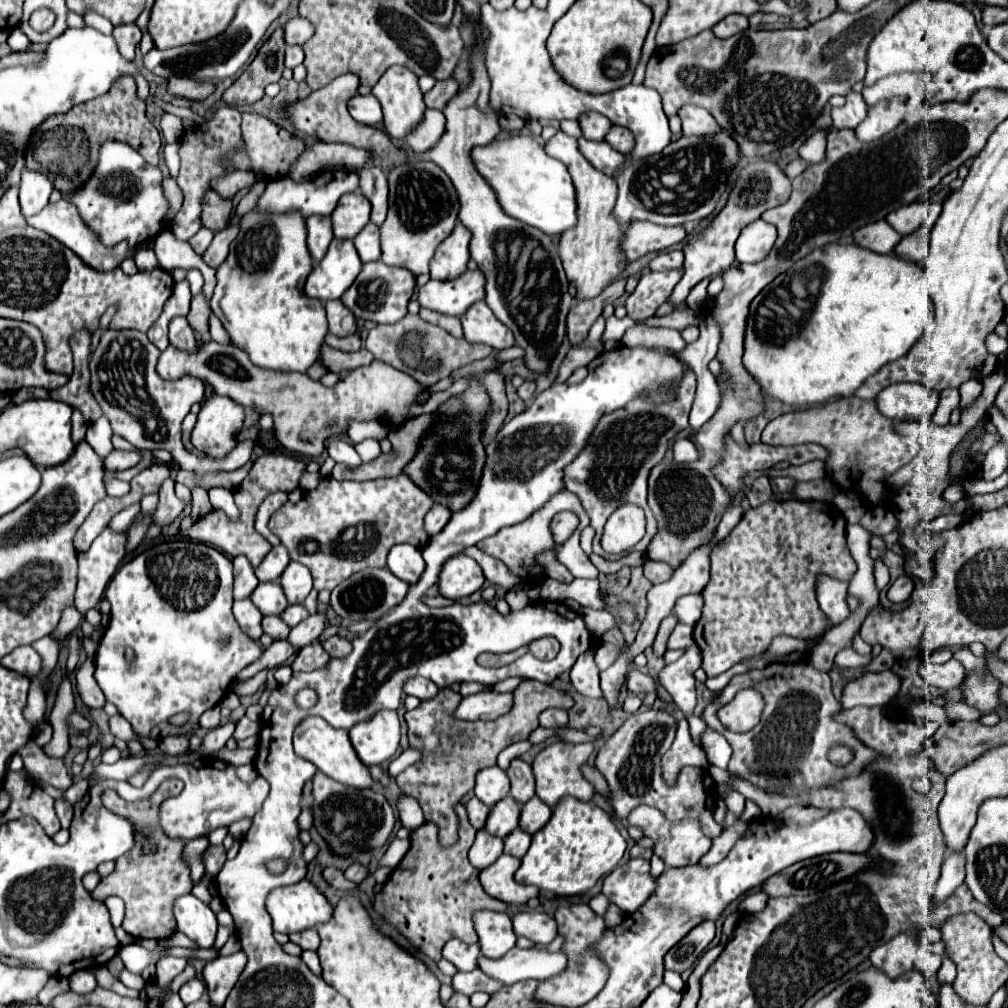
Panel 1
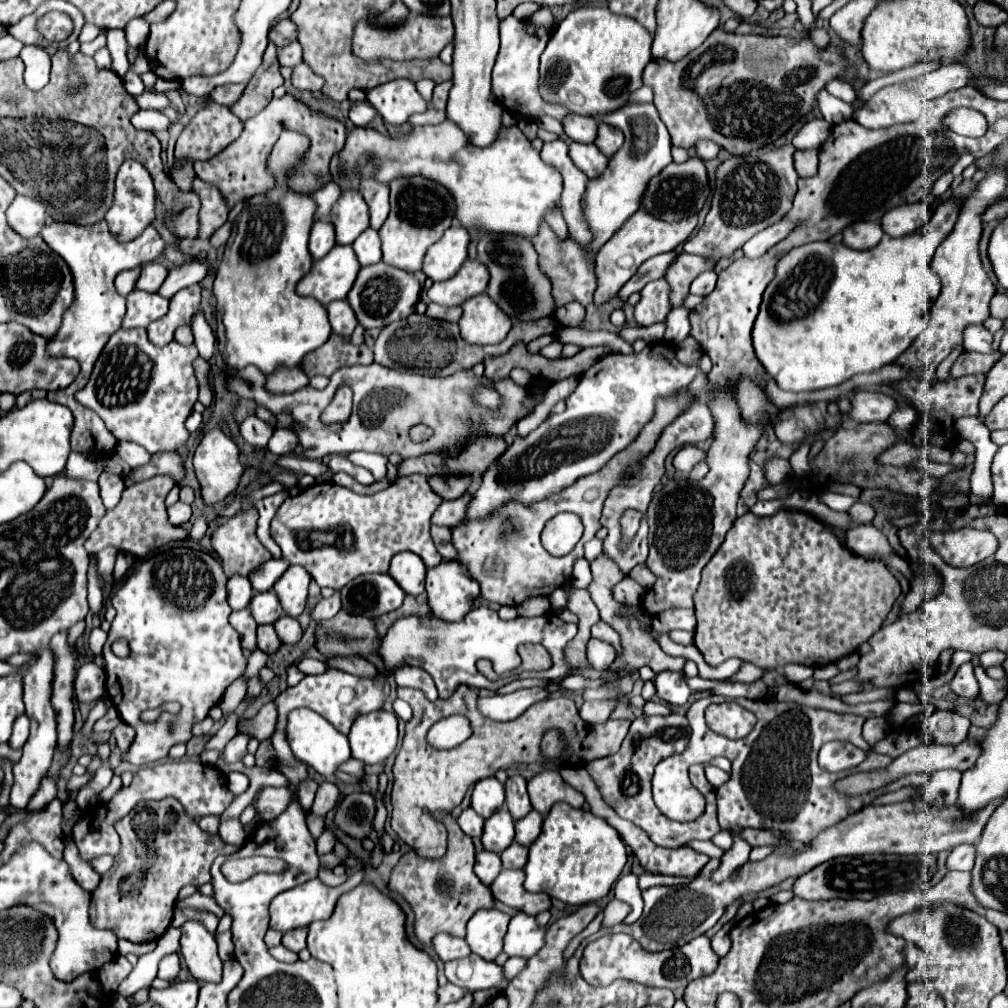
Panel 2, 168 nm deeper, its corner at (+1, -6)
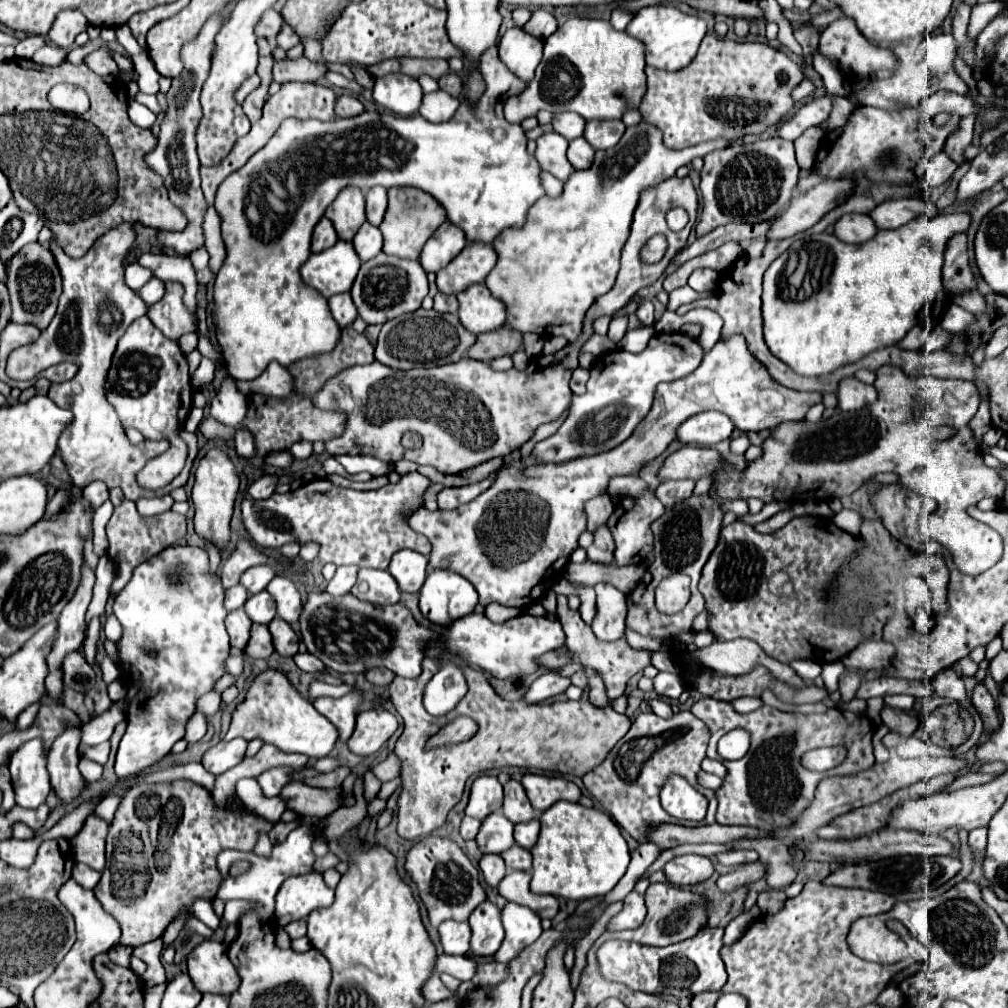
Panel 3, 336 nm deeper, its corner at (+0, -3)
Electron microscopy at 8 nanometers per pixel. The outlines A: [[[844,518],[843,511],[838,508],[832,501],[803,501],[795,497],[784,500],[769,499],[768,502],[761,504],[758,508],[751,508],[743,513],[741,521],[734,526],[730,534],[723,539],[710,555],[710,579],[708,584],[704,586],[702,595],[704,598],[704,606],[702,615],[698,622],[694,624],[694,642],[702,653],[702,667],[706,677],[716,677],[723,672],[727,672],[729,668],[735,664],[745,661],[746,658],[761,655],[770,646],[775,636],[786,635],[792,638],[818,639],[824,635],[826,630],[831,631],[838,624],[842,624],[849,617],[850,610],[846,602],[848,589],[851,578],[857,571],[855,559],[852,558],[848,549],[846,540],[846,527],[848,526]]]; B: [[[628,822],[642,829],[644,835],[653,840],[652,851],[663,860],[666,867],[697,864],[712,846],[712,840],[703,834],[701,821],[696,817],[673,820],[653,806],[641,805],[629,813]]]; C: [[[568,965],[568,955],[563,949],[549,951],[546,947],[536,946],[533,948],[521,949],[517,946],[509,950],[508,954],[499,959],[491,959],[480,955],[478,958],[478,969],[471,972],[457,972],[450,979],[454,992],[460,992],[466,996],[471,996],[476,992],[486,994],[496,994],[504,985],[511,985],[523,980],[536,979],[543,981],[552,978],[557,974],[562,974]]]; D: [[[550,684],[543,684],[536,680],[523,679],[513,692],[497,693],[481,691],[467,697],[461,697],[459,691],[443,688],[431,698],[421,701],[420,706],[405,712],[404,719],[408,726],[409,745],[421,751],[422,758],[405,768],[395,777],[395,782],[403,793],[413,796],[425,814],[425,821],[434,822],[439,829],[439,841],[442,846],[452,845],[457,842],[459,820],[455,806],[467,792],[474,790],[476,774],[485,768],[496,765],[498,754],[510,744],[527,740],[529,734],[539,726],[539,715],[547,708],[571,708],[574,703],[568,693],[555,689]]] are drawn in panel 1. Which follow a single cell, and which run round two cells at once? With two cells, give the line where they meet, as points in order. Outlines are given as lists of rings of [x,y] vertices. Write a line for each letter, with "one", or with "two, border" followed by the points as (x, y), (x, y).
A: two, border (849, 581), (822, 572), (815, 579), (815, 596), (819, 609), (826, 618), (827, 629)
B: one
C: two, border (478, 969), (495, 977), (504, 984)
D: two, border (512, 692), (509, 709), (493, 719), (453, 718), (452, 711), (462, 698)

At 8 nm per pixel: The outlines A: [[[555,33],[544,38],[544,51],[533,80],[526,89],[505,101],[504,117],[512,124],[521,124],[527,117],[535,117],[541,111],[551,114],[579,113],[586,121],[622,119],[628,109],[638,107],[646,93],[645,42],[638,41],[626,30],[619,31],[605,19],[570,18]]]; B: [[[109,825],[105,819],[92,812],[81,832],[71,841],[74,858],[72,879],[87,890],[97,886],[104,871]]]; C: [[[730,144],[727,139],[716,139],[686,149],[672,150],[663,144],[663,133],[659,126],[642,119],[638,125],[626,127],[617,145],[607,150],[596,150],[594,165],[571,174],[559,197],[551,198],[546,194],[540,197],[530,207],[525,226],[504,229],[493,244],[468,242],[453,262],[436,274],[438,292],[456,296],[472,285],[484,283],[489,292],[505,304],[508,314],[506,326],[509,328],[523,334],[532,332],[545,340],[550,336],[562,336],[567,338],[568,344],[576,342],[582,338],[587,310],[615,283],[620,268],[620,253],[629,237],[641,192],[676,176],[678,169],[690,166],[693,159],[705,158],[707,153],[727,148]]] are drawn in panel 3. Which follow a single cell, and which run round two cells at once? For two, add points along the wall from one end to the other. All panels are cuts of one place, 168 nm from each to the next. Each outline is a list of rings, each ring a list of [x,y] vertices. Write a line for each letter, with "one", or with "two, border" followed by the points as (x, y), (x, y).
A: one
B: two, border (74, 862), (85, 862), (101, 872)
C: two, border (492, 244), (497, 257), (484, 282)

